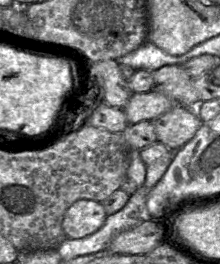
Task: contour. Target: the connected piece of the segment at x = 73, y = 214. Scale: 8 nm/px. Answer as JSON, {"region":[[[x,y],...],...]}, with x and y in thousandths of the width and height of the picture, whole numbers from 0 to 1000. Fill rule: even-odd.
{"region":[[[368,754],[295,803],[282,860],[309,905],[364,905],[450,871],[477,845],[486,807],[464,765]]]}

